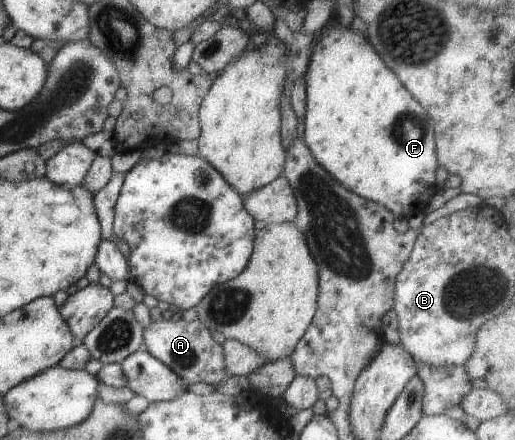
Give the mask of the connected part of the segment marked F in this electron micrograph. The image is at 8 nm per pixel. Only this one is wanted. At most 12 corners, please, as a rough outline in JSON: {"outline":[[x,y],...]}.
{"outline":[[337,19],[304,74],[303,141],[393,219],[439,189],[430,117]]}

